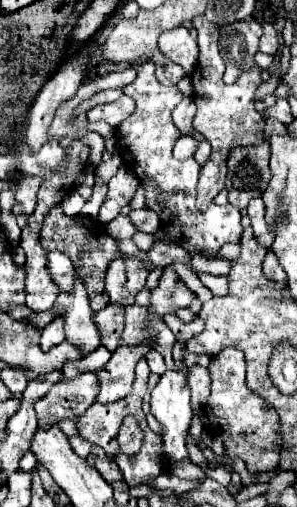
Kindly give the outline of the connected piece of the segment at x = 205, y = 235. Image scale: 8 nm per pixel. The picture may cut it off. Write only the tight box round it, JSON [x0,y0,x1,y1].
[118,62,242,252]

